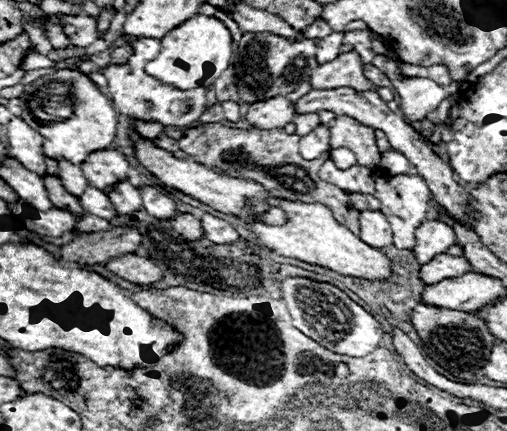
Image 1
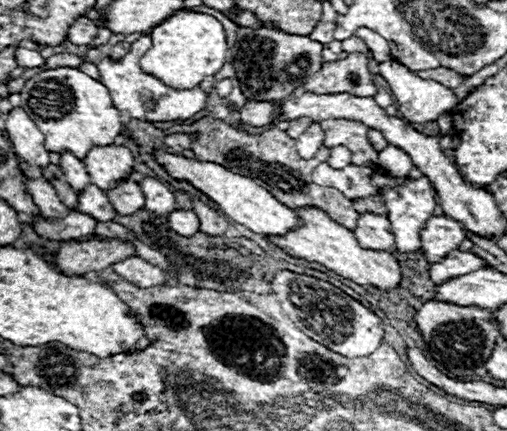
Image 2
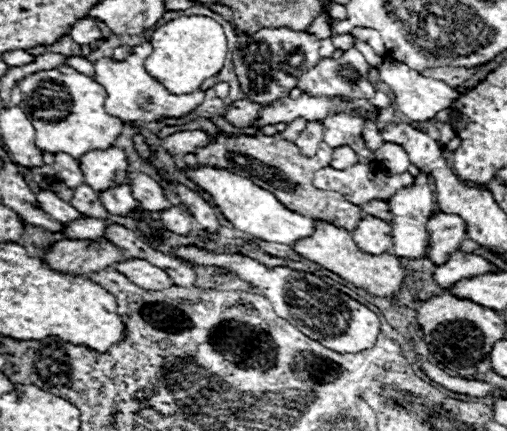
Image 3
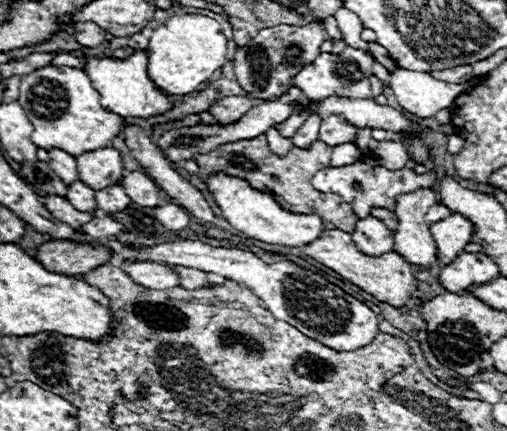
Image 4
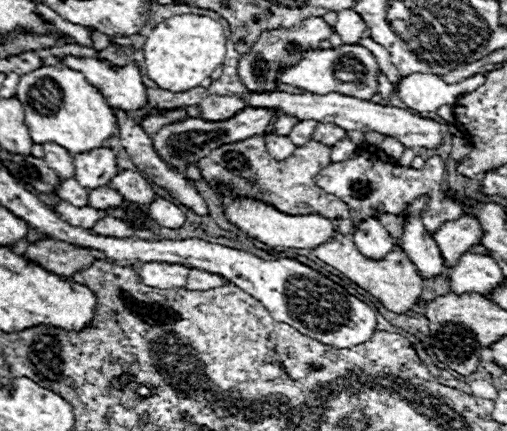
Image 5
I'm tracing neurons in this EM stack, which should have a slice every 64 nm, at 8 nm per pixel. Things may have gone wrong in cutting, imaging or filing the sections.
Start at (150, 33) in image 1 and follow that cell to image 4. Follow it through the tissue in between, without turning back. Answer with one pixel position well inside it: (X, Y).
(128, 10)

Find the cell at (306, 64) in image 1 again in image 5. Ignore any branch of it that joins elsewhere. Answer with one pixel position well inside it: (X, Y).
(258, 70)

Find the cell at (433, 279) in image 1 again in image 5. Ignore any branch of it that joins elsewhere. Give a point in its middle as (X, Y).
(475, 274)

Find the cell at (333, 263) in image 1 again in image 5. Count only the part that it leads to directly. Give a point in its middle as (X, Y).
(395, 282)

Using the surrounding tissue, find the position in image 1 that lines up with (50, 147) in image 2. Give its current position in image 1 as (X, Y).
(44, 148)

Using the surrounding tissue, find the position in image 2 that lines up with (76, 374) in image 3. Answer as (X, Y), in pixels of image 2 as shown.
(75, 373)

